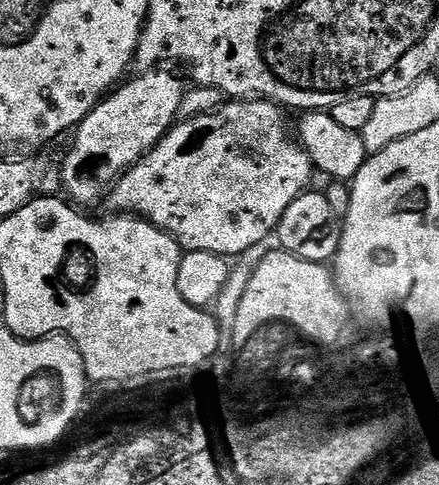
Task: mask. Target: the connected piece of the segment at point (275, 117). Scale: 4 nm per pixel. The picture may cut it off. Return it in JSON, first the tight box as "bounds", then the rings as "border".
{"bounds":[108,99,316,259],"border":[[[237,99],[227,100],[219,109],[211,113],[202,113],[199,117],[187,117],[179,120],[166,134],[156,143],[156,147],[148,150],[131,169],[127,169],[121,177],[115,181],[108,194],[108,202],[115,214],[133,215],[142,218],[143,221],[150,221],[158,229],[163,229],[174,238],[176,244],[182,246],[186,251],[208,251],[227,259],[235,259],[241,253],[257,247],[261,241],[266,241],[275,236],[280,219],[284,211],[288,211],[288,203],[296,199],[300,194],[311,188],[310,176],[315,176],[316,170],[310,162],[309,155],[305,149],[292,136],[292,129],[286,126],[287,114],[283,106],[274,104],[273,101],[239,101]]]}

